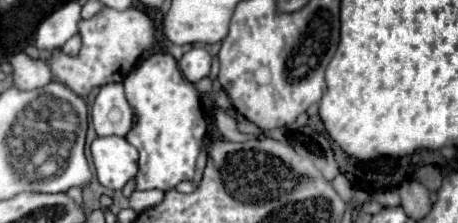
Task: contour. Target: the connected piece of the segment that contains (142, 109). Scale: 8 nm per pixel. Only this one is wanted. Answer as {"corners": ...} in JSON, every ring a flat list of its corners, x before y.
{"corners":[[155,53,147,59,143,59,123,81,125,87,125,95,129,105,133,107,133,111,137,113,139,121,137,125,127,133,127,141,131,145,137,147,139,151,139,173,135,177,135,189,137,191,145,191,145,189,161,189,161,191,169,191,173,187,177,187,181,181,189,181,193,179,195,173,195,159,199,155,199,147,201,147,201,137,207,133,207,123,205,117,201,113,201,105,199,105,199,93,195,89,193,83,189,83,179,67,177,61,167,55,167,53]]}

